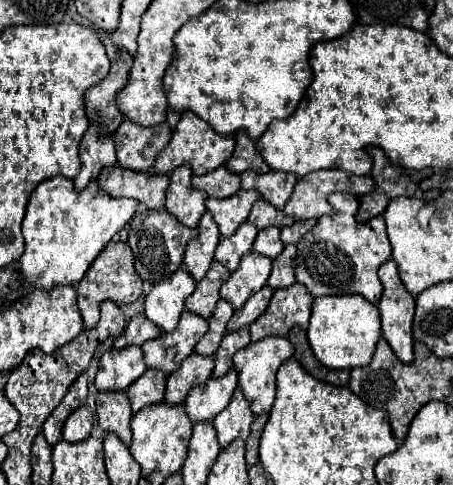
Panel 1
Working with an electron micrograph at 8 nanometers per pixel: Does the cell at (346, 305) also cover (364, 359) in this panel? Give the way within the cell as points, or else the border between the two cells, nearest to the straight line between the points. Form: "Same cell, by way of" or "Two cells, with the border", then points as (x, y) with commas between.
Same cell, by way of (345, 338)

